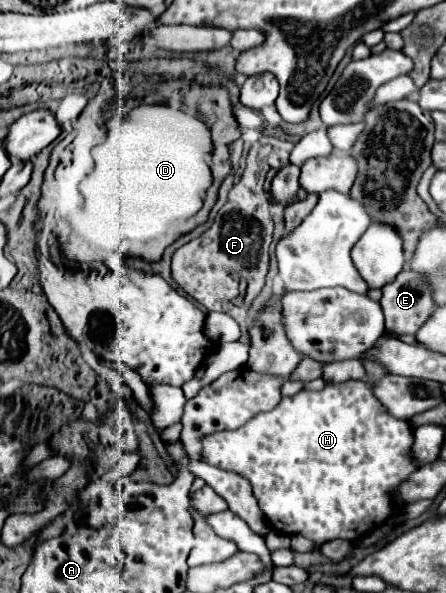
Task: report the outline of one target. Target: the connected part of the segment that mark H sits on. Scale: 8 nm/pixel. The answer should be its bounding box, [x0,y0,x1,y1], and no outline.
[202,380,416,546]

